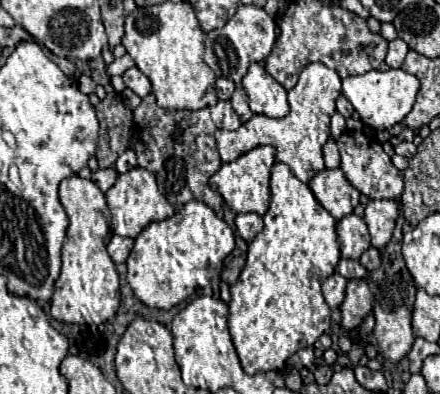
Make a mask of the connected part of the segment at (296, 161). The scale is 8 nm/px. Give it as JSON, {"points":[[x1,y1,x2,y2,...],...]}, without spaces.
{"points":[[321,63,307,65,299,73,299,83,287,95,287,101,291,107,287,117,269,119,265,115,253,115,237,131,219,129,215,133,221,159,229,163,259,145,271,145,277,149,277,161,287,163,297,179,309,181,317,171,325,169,321,147,325,145,329,137,329,119,335,111,335,99,339,97,339,93,341,93,341,79,333,69]]}

